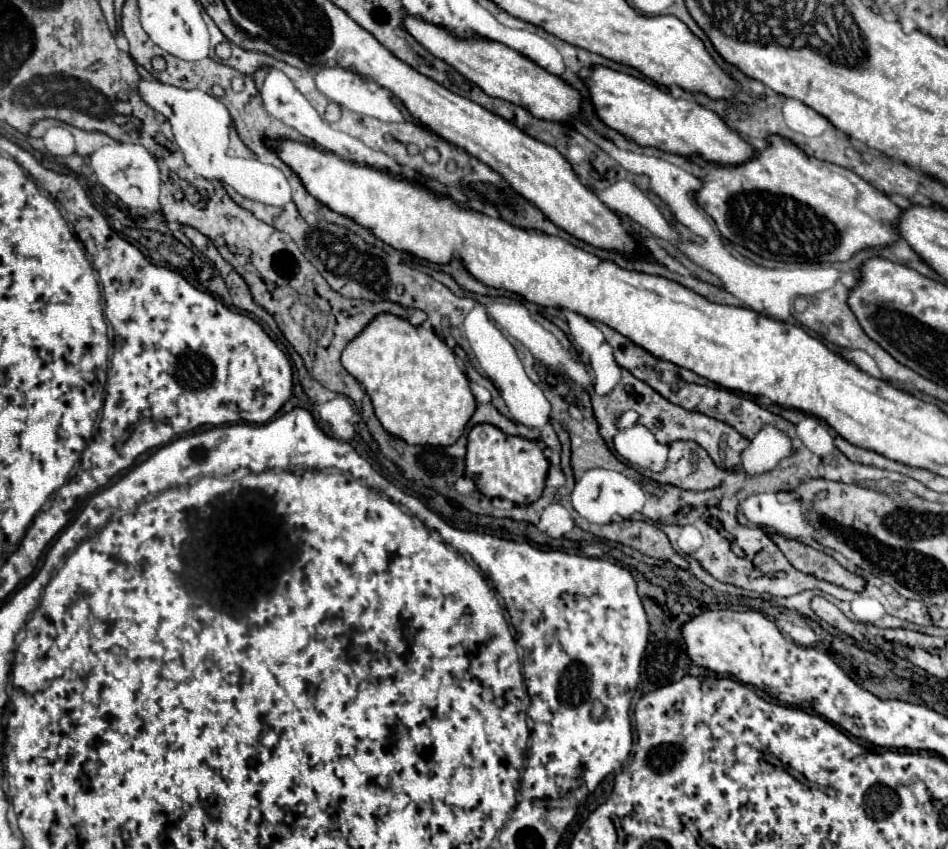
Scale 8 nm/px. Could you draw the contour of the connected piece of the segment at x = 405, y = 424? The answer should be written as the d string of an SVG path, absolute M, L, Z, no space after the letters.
M390 312L374 316L366 328L344 348L342 366L366 388L376 418L384 430L392 436L402 438L408 444L430 444L430 446L450 446L454 444L466 422L476 410L474 394L470 392L468 378L456 364L454 352L444 344L444 340L428 326L412 326L406 318L400 318Z

